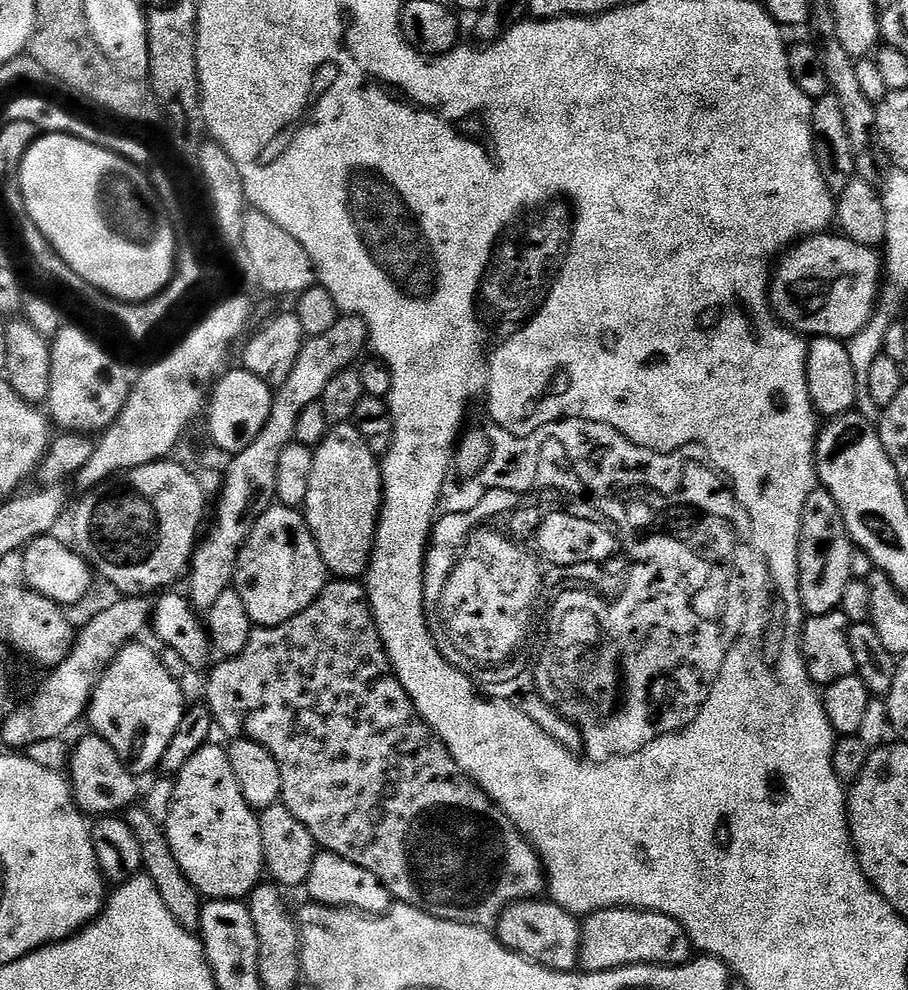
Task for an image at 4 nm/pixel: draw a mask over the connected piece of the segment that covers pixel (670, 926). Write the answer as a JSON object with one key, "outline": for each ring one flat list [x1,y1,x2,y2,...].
{"outline":[[607,908,583,917,580,963,585,972,625,968,631,964,687,964,693,959,692,939,674,918,639,908]]}

